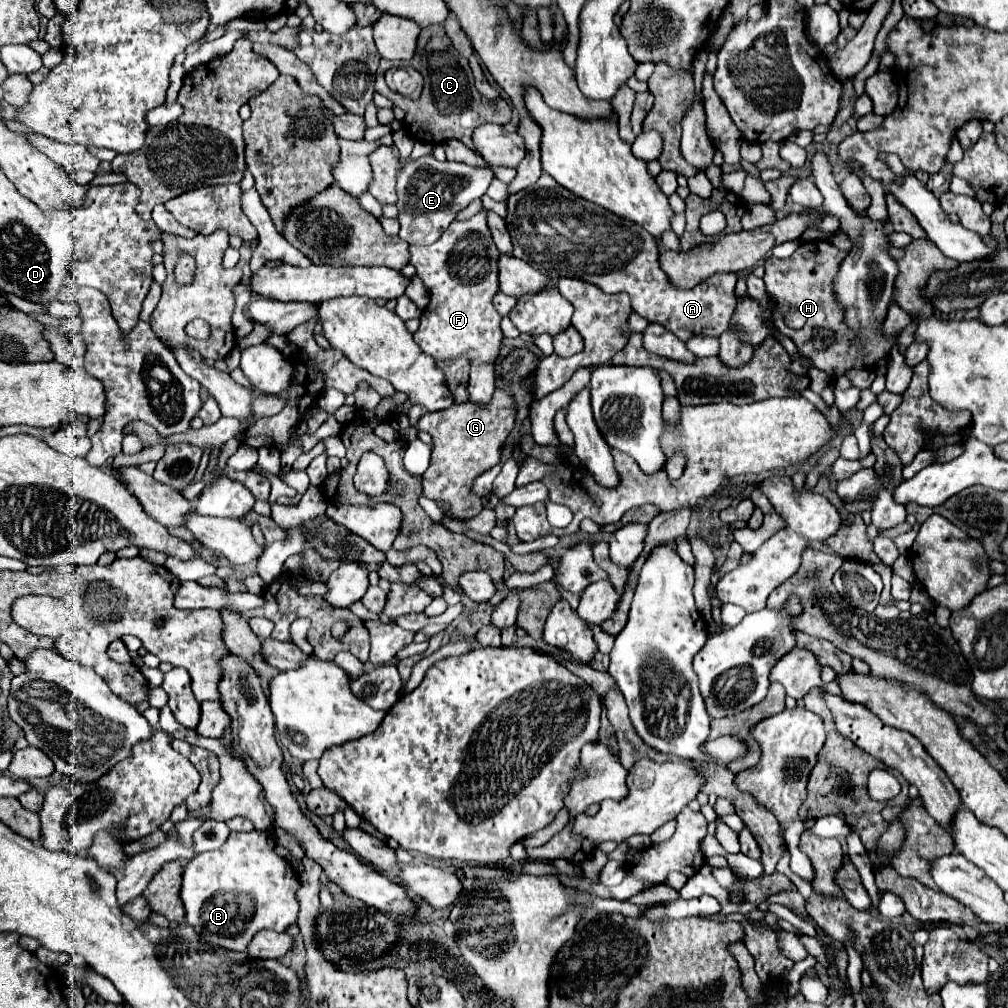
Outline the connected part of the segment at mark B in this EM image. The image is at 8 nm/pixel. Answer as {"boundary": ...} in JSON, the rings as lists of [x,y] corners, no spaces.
{"boundary":[[[232,831],[228,841],[216,849],[198,853],[184,869],[180,899],[186,911],[186,925],[194,927],[194,931],[210,945],[228,949],[228,951],[246,951],[252,937],[262,929],[272,931],[286,931],[298,917],[298,901],[294,897],[296,889],[300,887],[298,875],[294,867],[274,853],[274,839],[262,831],[250,833],[236,833]]]}

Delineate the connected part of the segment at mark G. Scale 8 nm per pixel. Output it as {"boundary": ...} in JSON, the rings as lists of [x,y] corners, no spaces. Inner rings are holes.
{"boundary":[[[496,391],[486,407],[472,403],[452,405],[450,409],[424,413],[416,427],[428,431],[434,439],[430,467],[424,473],[424,495],[428,499],[446,503],[450,509],[444,513],[448,519],[472,519],[482,511],[480,497],[474,493],[472,483],[476,477],[500,463],[500,449],[514,427],[514,399],[506,391]]]}

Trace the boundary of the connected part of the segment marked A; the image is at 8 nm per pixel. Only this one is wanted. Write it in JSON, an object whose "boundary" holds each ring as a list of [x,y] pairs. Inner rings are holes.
{"boundary":[[[546,173],[532,187],[508,197],[508,215],[504,221],[512,239],[514,257],[530,263],[536,271],[548,275],[550,279],[574,277],[598,285],[604,293],[626,291],[638,315],[642,315],[644,319],[650,317],[650,321],[670,329],[683,342],[686,342],[688,337],[697,335],[720,337],[720,333],[724,333],[726,327],[730,325],[732,311],[736,309],[736,297],[734,297],[736,273],[726,273],[726,275],[716,273],[706,281],[702,281],[700,285],[696,285],[694,289],[674,289],[658,265],[658,245],[650,233],[646,233],[636,223],[620,219],[610,211],[572,195]],[[528,223],[534,227],[532,235],[528,235]]]}

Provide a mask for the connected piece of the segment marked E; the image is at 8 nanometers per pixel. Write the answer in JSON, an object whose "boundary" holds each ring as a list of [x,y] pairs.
{"boundary":[[[432,155],[408,159],[400,165],[400,175],[396,175],[396,207],[400,223],[398,235],[410,245],[434,243],[454,221],[456,213],[462,211],[470,201],[482,197],[490,181],[496,177],[490,167],[472,167],[458,161],[436,161]]]}

